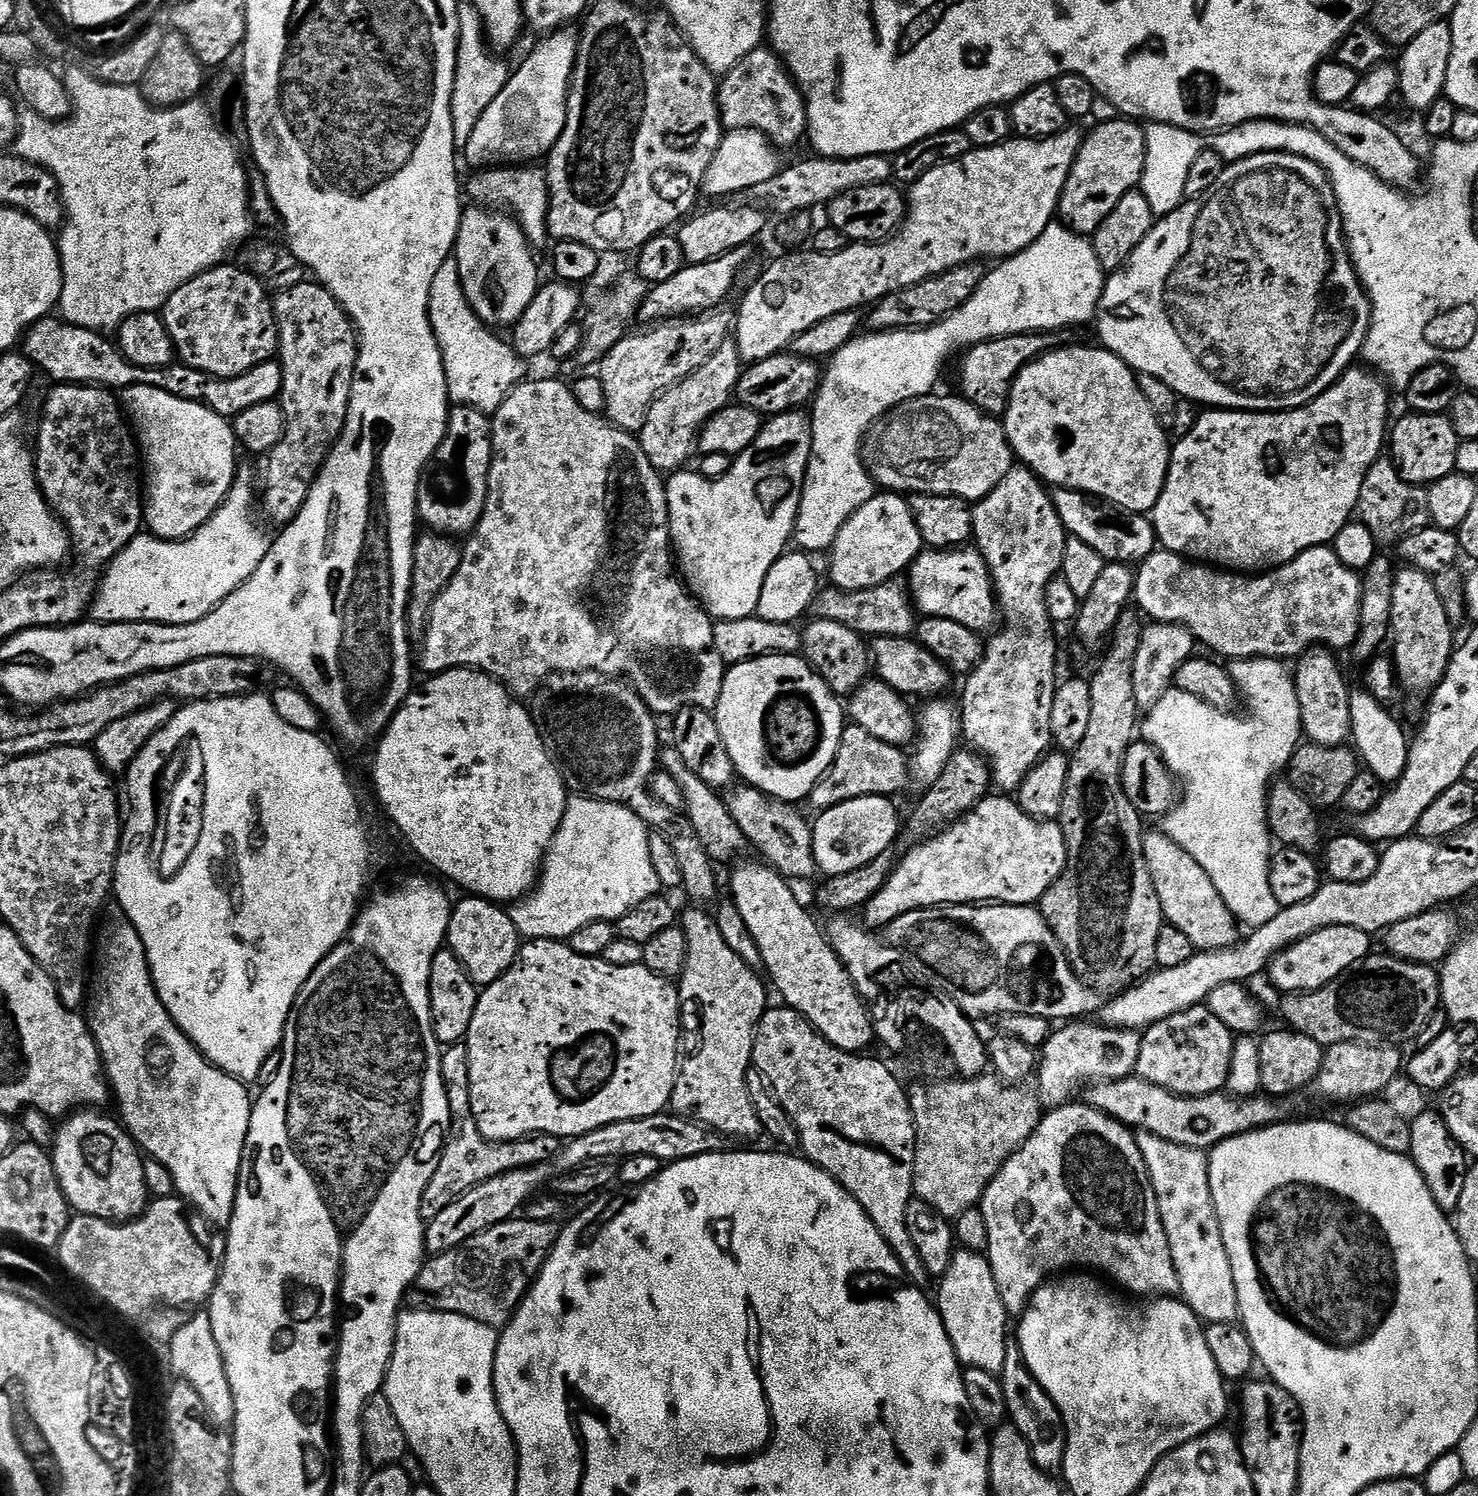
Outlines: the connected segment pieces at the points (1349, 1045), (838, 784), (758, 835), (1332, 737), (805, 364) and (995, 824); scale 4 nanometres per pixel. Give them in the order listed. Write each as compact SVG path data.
M1338 1042L1327 1045L1320 1072L1316 1075L1314 1089L1324 1100L1337 1100L1343 1106L1353 1102L1376 1098L1390 1082L1401 1075L1406 1059L1399 1047L1358 1042Z
M849 723L838 742L838 754L834 762L814 786L810 804L816 807L817 813L821 813L827 808L863 796L895 797L895 792L902 791L908 780L910 784L910 760L907 755L904 757L904 752L903 747L882 742L874 738L874 734L866 734L862 726Z
M743 782L723 793L724 805L730 810L730 818L738 822L738 830L748 839L749 845L761 852L763 859L789 881L808 880L817 875L818 869L812 849L812 824L804 821L799 807L787 800L774 800L764 792Z
M1323 646L1309 648L1294 664L1294 679L1298 694L1300 727L1311 743L1327 748L1347 745L1351 737L1350 702L1352 692L1348 680L1333 653Z
M791 350L779 352L757 364L749 364L736 387L735 399L745 408L759 412L761 417L771 418L783 412L794 412L811 405L820 391L822 368L819 363L805 356L797 356Z
M989 794L985 796L983 800L980 800L976 804L973 811L966 813L963 818L949 826L945 832L924 841L923 844L911 845L907 850L909 852L907 853L905 851L903 855L901 855L900 864L894 870L894 874L890 874L886 886L882 886L882 890L878 890L878 894L874 894L874 898L870 898L870 902L865 904L862 909L862 915L864 915L865 920L863 920L863 923L867 925L869 929L882 930L887 924L894 922L894 918L898 918L902 914L913 912L919 908L942 908L950 904L975 904L980 906L985 902L994 904L1035 905L1044 897L1048 887L1060 877L1062 870L1068 865L1068 851L1066 850L1066 842L1064 841L1064 835L1062 834L1059 823L1036 820L1032 816L1028 816L1023 812L1015 799L1009 798L1004 794Z

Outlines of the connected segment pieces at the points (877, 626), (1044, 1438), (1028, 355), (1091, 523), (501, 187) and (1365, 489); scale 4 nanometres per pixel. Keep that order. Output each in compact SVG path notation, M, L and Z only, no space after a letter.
M904 578L887 580L885 584L879 584L866 590L856 590L847 592L835 586L821 587L816 593L816 598L812 603L811 611L815 619L826 622L839 622L840 625L854 630L857 634L865 638L879 638L882 636L902 636L911 637L916 631L918 623L918 613L916 605L912 602L912 594L908 591L908 581Z
M1009 1339L1004 1369L998 1375L1004 1385L1008 1420L1018 1430L1018 1434L1026 1438L1026 1446L1030 1446L1030 1458L1034 1458L1034 1466L1049 1474L1059 1473L1064 1467L1066 1454L1064 1420L1050 1394L1046 1394L1044 1387L1033 1378L1031 1370L1026 1366L1019 1339Z
M1027 332L1003 336L997 340L988 340L984 344L974 344L963 353L964 361L960 364L959 395L970 401L976 408L997 418L1003 417L1012 384L1017 374L1030 362L1037 360L1050 351L1065 347L1069 343L1069 333L1059 332Z
M1056 488L1051 498L1069 537L1086 542L1086 546L1098 550L1104 561L1138 566L1150 553L1157 551L1156 531L1147 515L1127 512L1116 504L1098 500L1087 492L1076 492L1073 488Z
M505 166L503 168L489 168L477 171L466 180L466 196L469 201L480 206L487 206L492 210L507 210L514 217L520 229L528 237L528 243L539 246L543 240L549 239L548 234L548 177L543 171L540 172L536 166Z
M1378 459L1374 466L1370 466L1362 482L1358 520L1366 526L1366 530L1370 530L1370 534L1374 534L1377 545L1399 545L1402 538L1432 524L1427 487L1406 482L1392 465L1391 459Z

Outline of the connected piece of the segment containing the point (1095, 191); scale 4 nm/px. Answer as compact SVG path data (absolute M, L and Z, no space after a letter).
M1113 118L1095 125L1092 133L1085 135L1080 141L1080 149L1076 155L1074 166L1070 170L1070 178L1066 178L1066 186L1060 195L1059 219L1072 232L1091 234L1106 222L1106 214L1118 206L1122 194L1133 191L1139 185L1146 162L1146 138L1144 128L1131 118Z

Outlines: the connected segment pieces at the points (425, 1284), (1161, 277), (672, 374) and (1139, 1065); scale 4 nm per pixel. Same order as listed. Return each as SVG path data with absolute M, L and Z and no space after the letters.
M513 1218L487 1228L444 1256L425 1259L406 1297L407 1303L416 1310L462 1314L474 1318L474 1322L503 1329L512 1321L534 1274L544 1265L545 1256L559 1236L560 1228L555 1223L527 1218Z
M1259 152L1253 156L1245 156L1243 160L1231 161L1225 167L1224 173L1215 182L1214 186L1206 190L1196 199L1185 199L1180 207L1175 208L1169 216L1162 216L1153 224L1150 234L1142 238L1138 250L1130 254L1130 258L1118 271L1111 273L1105 279L1102 298L1098 302L1098 310L1094 321L1094 329L1100 335L1099 343L1114 355L1123 358L1131 366L1132 371L1137 374L1154 374L1154 378L1162 378L1166 386L1175 390L1177 397L1191 400L1197 405L1211 406L1216 410L1239 410L1242 412L1286 412L1290 408L1301 408L1304 404L1310 403L1314 398L1318 398L1330 386L1334 386L1341 376L1357 363L1358 357L1364 351L1364 340L1368 336L1368 331L1372 325L1372 303L1368 301L1368 293L1364 291L1364 285L1360 283L1360 276L1356 273L1356 267L1352 265L1352 257L1348 255L1348 245L1344 239L1344 223L1340 221L1340 208L1336 204L1336 195L1329 182L1327 174L1320 169L1318 164L1310 162L1301 156L1295 156L1289 152Z
M723 311L705 312L695 318L677 318L666 320L649 327L648 332L629 334L624 340L618 342L598 365L598 375L602 386L606 390L606 406L604 412L609 424L615 424L623 432L639 434L646 422L646 414L652 403L660 397L667 388L673 388L682 378L694 374L698 366L710 362L714 350L722 346L724 340L730 336L730 320L723 316Z
M1197 1006L1182 1010L1180 1013L1172 1014L1168 1018L1164 1018L1156 1024L1152 1024L1149 1028L1143 1029L1140 1038L1140 1049L1138 1050L1138 1062L1136 1063L1135 1075L1140 1076L1146 1082L1150 1082L1154 1086L1162 1086L1166 1090L1170 1090L1175 1096L1209 1096L1212 1092L1221 1091L1228 1083L1228 1075L1231 1072L1231 1054L1234 1041L1234 1033L1226 1027L1223 1022L1214 1018L1214 1014L1210 1014L1207 1006Z

